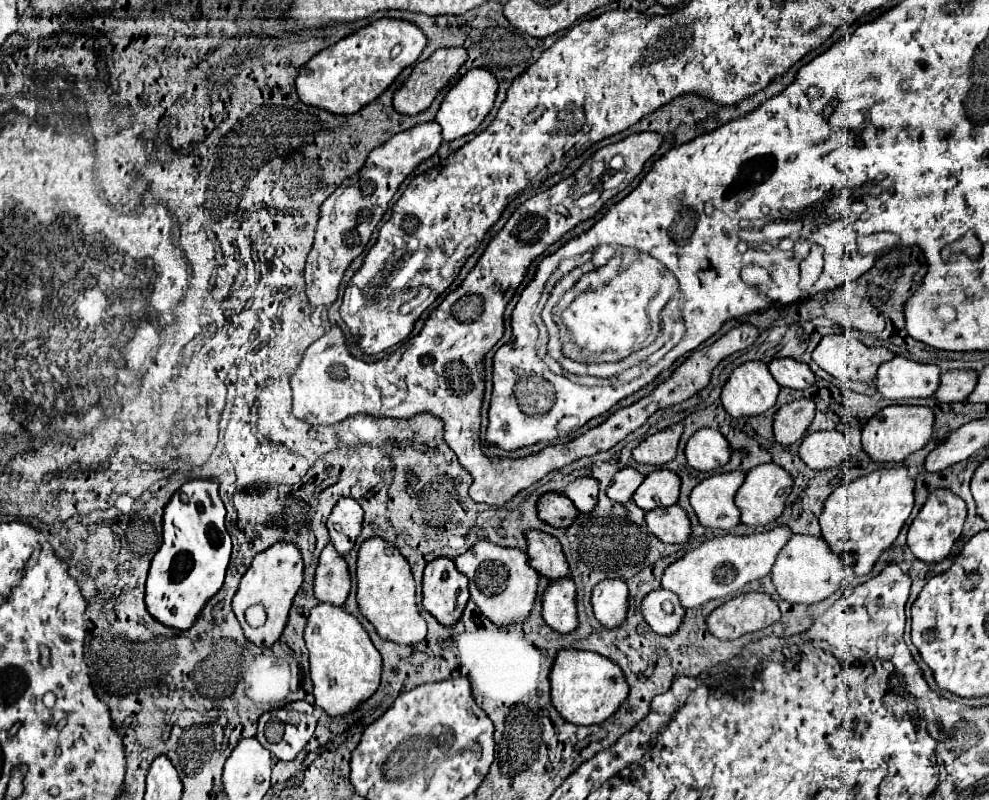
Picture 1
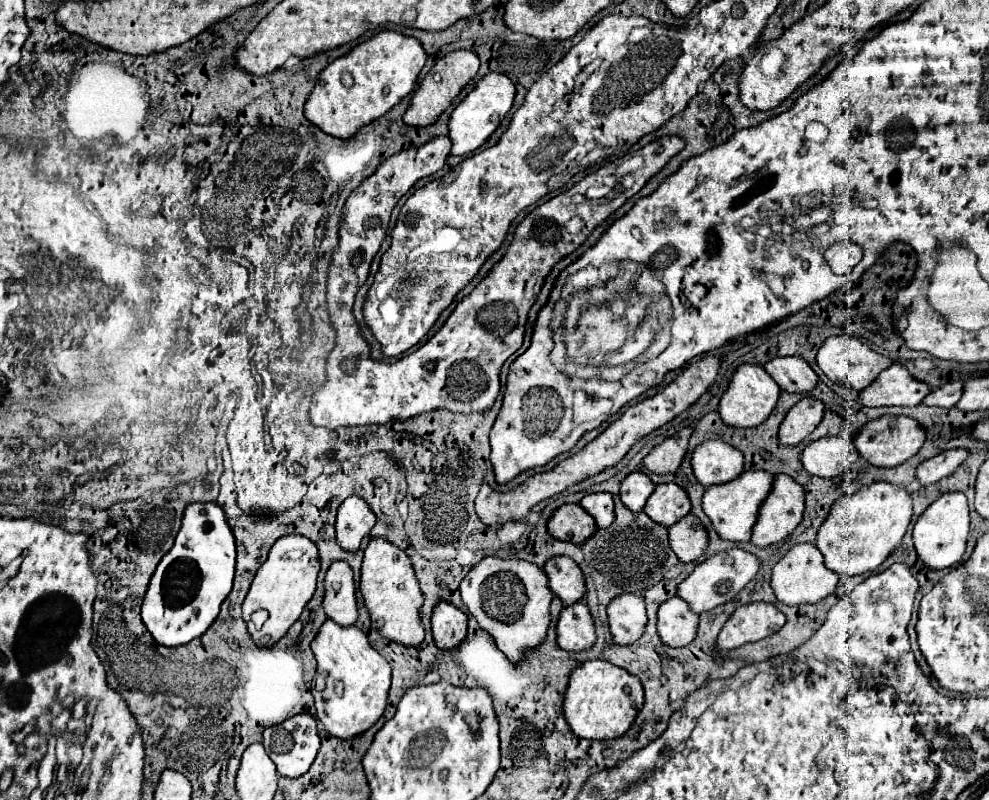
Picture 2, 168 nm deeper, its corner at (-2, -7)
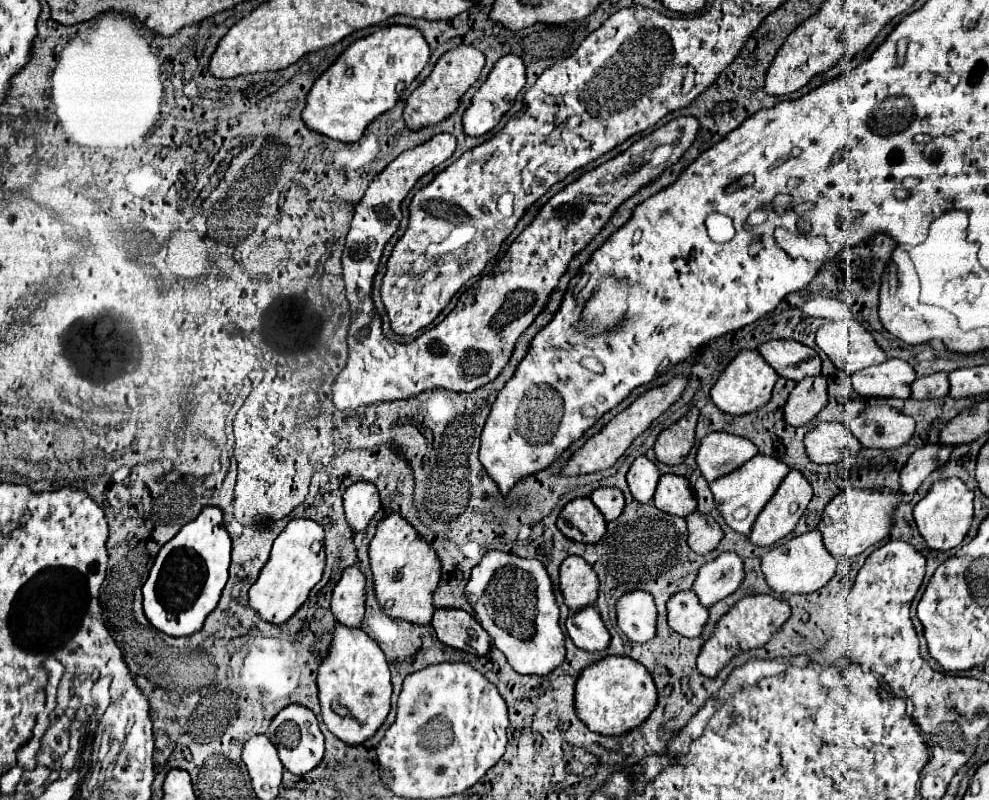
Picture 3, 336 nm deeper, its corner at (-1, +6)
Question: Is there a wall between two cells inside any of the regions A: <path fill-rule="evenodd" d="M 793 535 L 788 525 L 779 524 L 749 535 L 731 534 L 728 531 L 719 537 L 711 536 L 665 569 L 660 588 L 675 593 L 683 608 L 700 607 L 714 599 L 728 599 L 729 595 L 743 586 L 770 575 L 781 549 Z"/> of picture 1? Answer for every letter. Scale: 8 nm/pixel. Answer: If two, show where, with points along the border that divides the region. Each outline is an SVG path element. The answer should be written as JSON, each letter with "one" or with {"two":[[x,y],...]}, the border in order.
{"A":"one"}

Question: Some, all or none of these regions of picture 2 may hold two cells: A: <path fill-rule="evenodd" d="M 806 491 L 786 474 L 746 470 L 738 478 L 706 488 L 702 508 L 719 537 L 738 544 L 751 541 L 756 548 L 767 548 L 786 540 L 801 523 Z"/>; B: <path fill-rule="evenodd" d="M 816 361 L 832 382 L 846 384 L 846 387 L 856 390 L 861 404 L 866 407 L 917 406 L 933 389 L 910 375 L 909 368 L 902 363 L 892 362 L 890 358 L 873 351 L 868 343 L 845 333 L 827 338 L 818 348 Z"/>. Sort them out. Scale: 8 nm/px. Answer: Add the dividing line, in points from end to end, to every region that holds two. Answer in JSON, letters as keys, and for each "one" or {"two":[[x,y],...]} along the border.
{"A":{"two":[[776,475],[772,482],[771,491],[760,506],[759,515],[752,526],[750,539]]},"B":{"two":[[892,363],[874,379],[857,392]]}}

